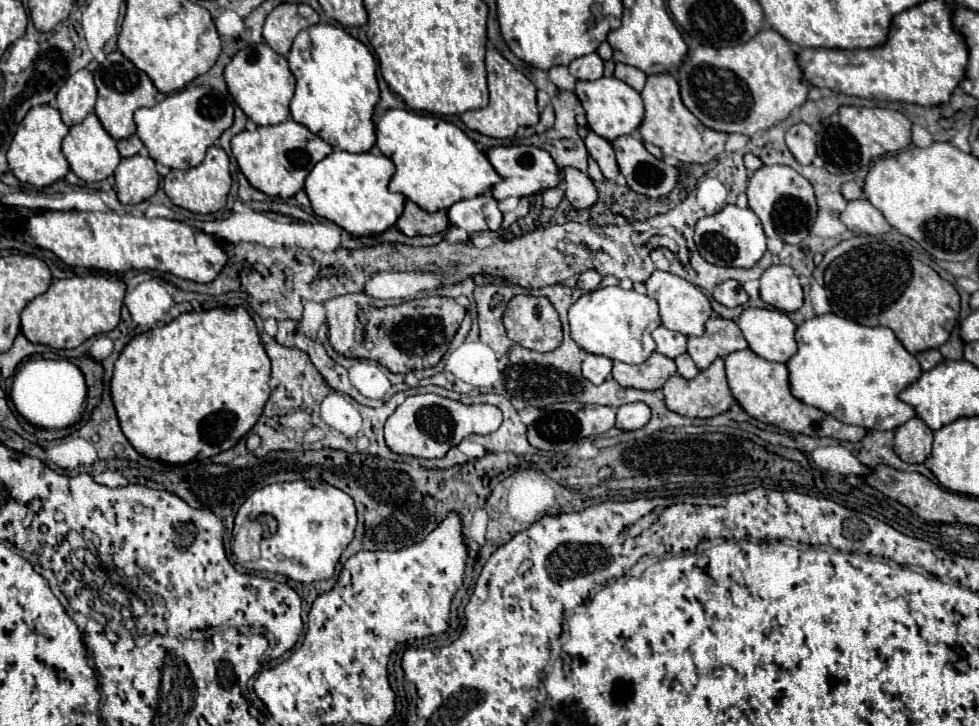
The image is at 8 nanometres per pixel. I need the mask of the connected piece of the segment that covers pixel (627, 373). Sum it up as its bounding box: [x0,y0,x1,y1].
[612,353,676,391]

